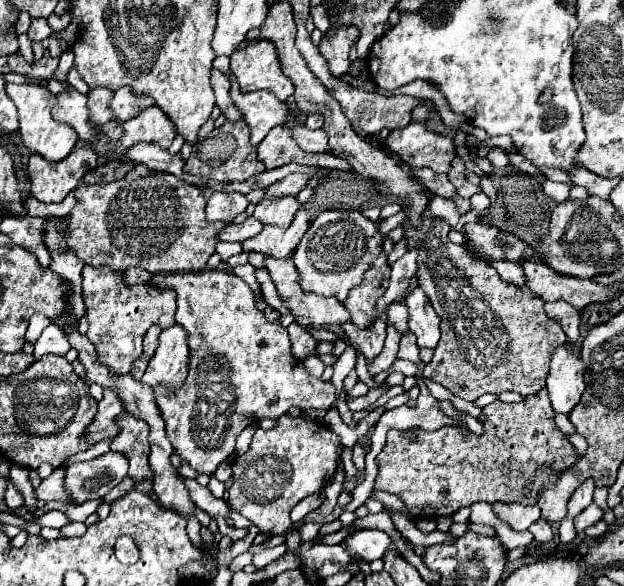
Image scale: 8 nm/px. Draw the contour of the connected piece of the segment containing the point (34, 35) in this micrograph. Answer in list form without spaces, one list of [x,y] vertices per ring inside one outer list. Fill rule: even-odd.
[[[33,18],[27,35],[31,41],[40,42],[53,34],[46,18]]]

